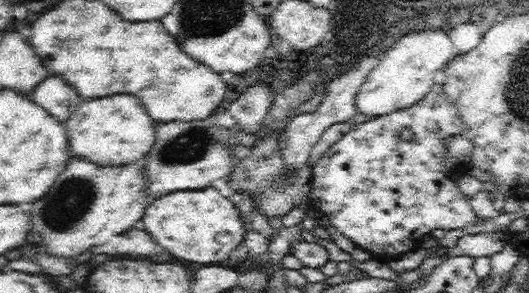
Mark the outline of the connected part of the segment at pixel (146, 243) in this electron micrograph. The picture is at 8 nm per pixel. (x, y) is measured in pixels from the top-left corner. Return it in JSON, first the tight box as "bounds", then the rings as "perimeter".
{"bounds":[88,229,157,255],"perimeter":[[[126,229],[121,233],[114,233],[109,241],[101,245],[90,245],[88,250],[93,254],[99,253],[133,253],[133,255],[149,255],[157,251],[157,243],[139,229]]]}

